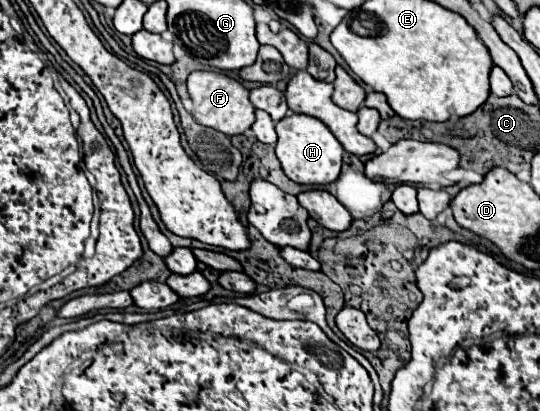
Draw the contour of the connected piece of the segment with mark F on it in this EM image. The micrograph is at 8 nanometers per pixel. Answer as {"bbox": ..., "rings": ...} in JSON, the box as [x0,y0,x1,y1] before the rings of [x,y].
{"bbox":[188,70,254,136],"rings":[[[194,70],[190,72],[188,80],[188,94],[194,102],[194,118],[208,128],[216,128],[228,136],[242,134],[248,130],[254,122],[254,106],[248,100],[248,90],[234,78],[222,74],[222,72],[212,72],[212,70]]]}

